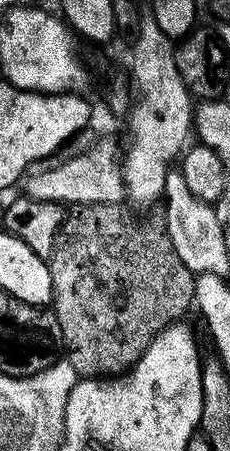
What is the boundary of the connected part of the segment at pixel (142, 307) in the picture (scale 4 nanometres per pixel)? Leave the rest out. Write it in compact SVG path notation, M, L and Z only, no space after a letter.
M110 201L108 203L83 203L74 206L66 214L63 225L57 234L53 256L47 261L51 273L51 285L53 286L51 309L59 317L59 329L63 329L63 341L65 342L63 351L67 356L67 362L77 370L78 376L81 377L116 377L132 369L143 357L143 353L147 353L151 341L155 341L165 328L174 326L180 320L177 318L188 307L194 306L193 294L197 284L195 273L191 269L187 269L187 265L183 265L183 261L179 261L179 253L175 253L164 226L157 224L156 227L153 223L136 223L131 216L125 215L123 208L116 207L115 204L116 202Z

